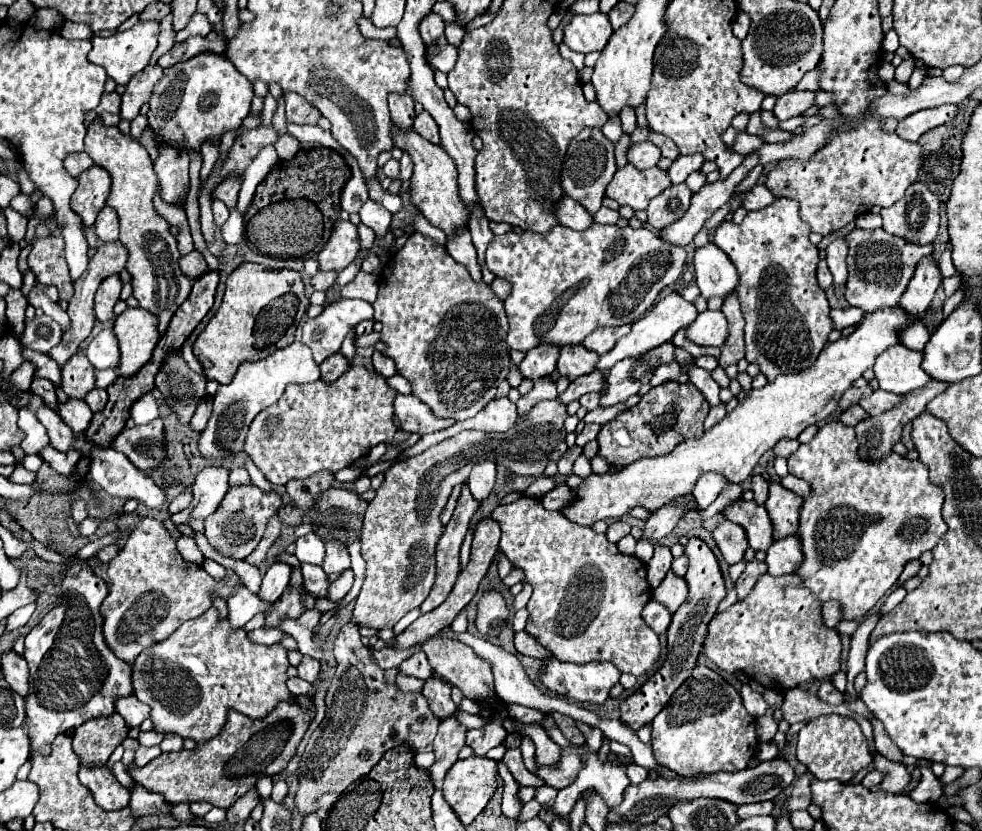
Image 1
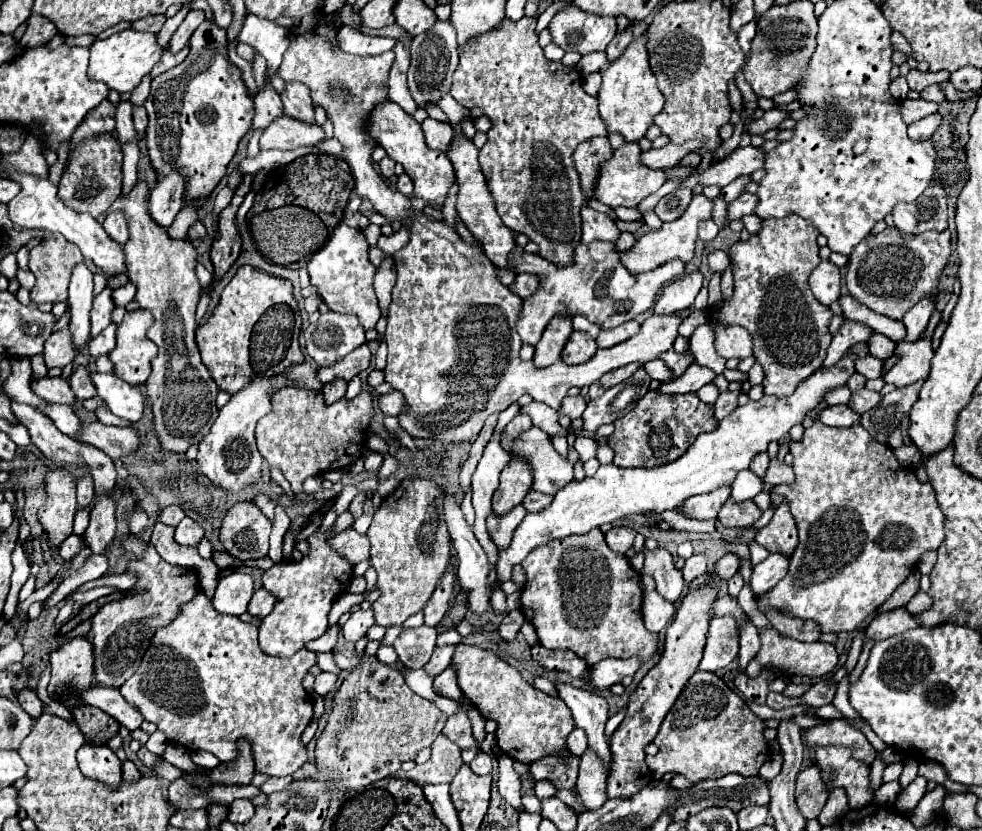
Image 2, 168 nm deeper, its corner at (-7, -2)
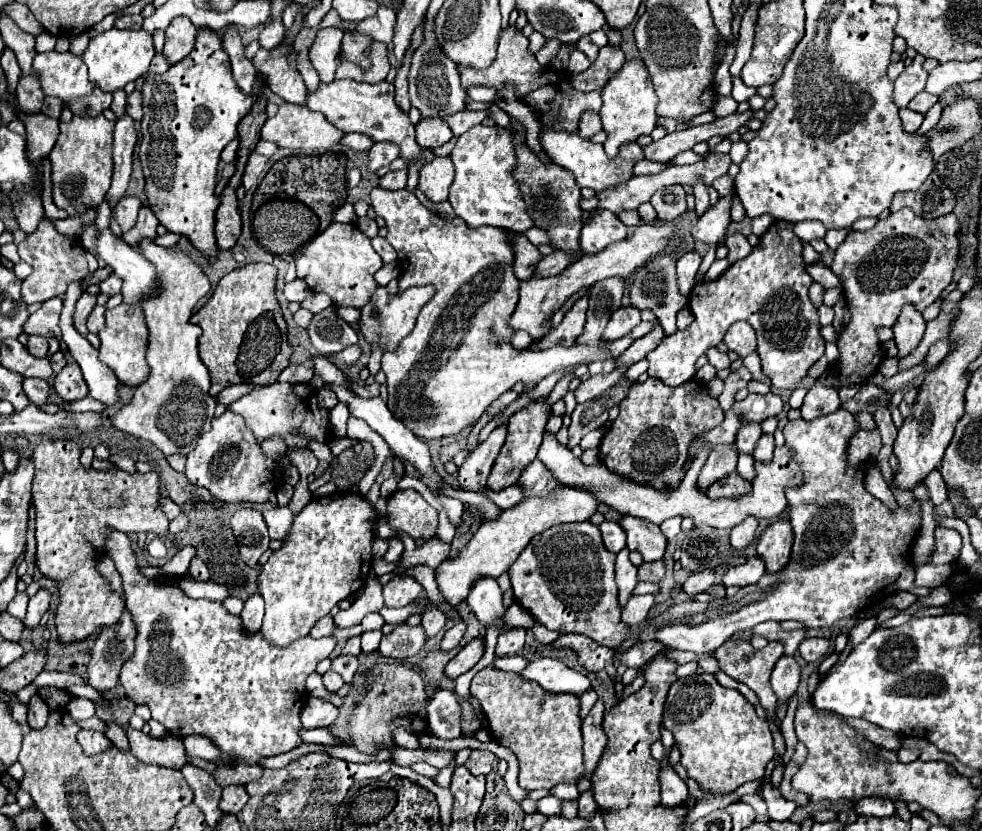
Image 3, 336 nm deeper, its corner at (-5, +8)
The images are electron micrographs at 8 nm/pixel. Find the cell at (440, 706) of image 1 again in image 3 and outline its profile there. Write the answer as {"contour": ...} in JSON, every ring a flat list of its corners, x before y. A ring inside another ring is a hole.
{"contour":[[472,640,470,644,466,644,444,668,444,674,452,680,456,680,460,674,468,672,484,654,484,642,482,640]]}

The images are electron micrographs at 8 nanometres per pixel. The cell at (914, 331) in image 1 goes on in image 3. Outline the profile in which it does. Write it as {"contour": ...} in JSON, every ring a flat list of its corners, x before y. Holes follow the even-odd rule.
{"contour":[[812,264,812,266,806,266,806,270,808,270,808,274,810,274,816,282,820,282,824,288,838,288,838,286,842,286,840,278,838,278,830,268,826,268,824,264]]}

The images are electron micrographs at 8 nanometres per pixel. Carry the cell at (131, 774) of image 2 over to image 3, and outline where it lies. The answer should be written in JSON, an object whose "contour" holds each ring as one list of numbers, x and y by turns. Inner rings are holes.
{"contour":[[106,722,107,730,105,735,120,750,129,751,129,742,126,733,118,725,113,722]]}

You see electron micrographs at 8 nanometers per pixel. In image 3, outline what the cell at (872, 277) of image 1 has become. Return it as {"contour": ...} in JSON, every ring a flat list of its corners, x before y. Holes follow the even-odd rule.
{"contour":[[902,208,866,232,850,230,846,240,836,248,832,272,842,280,846,304,852,320,838,340,840,386,860,384,870,378,884,354,876,336,878,326,894,326,904,304,914,304,916,310,930,306,942,290,952,282,958,254,958,218,946,214,934,220,920,218,912,210]]}

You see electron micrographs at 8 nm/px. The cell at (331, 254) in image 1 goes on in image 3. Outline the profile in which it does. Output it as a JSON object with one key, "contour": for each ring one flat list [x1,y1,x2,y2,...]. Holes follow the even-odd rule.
{"contour":[[332,222,322,234,318,234,302,252,300,258,296,258,296,270,298,270,298,278,302,278,310,290,314,292,324,292,332,298,332,302,336,306,352,306,352,308,362,308,370,302,378,282,374,280,374,274,382,268,382,258,374,252,370,238,364,236,356,224,340,224,340,222]]}

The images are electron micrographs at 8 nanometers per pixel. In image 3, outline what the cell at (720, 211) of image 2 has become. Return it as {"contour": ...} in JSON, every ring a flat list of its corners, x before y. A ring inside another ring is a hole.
{"contour":[[726,174,724,178,718,178,716,182,712,182,712,186,716,188,716,192,720,194,720,196,728,196,728,194,732,194,734,192,734,180]]}

